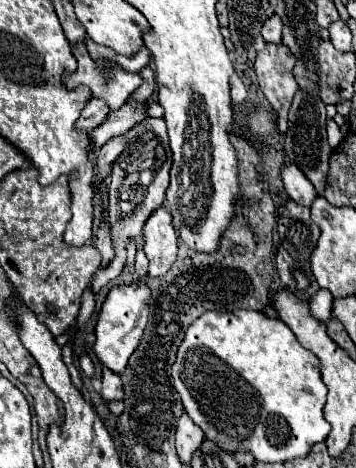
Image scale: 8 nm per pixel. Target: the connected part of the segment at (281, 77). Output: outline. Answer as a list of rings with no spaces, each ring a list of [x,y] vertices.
[[[265,43],[265,47],[257,53],[255,73],[257,83],[279,115],[279,131],[285,134],[288,129],[288,113],[295,93],[299,91],[297,81],[293,77],[295,57],[291,55],[287,45]]]

